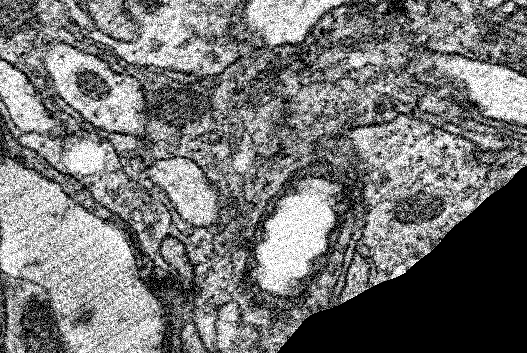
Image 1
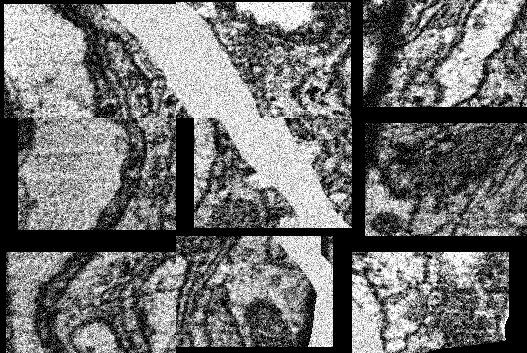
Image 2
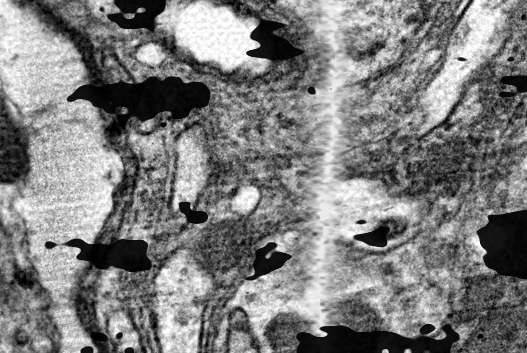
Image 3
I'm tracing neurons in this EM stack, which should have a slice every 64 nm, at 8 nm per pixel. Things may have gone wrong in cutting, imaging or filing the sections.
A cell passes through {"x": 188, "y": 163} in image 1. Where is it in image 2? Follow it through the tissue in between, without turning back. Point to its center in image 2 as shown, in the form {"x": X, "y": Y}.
{"x": 199, "y": 149}

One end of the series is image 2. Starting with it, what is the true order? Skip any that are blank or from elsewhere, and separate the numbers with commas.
2, 3, 1

